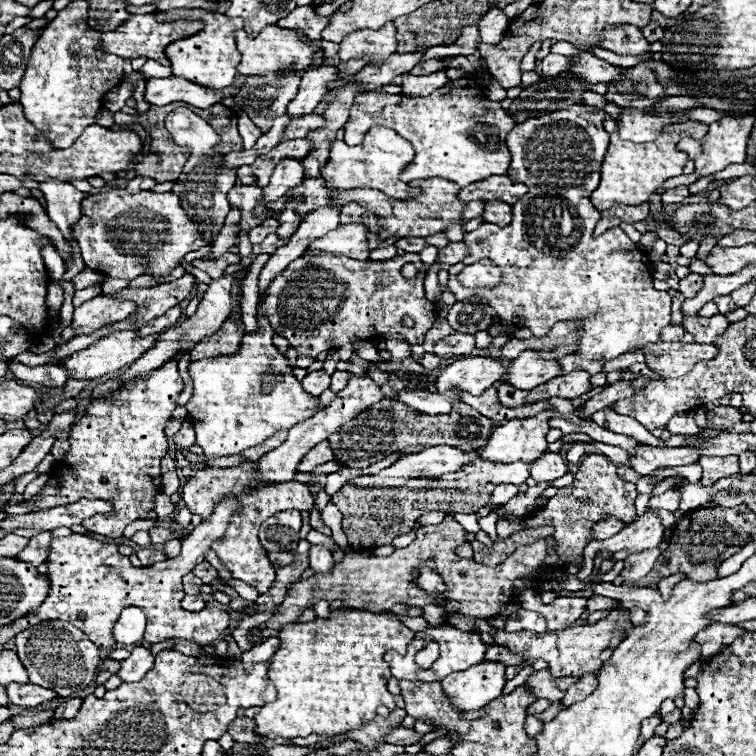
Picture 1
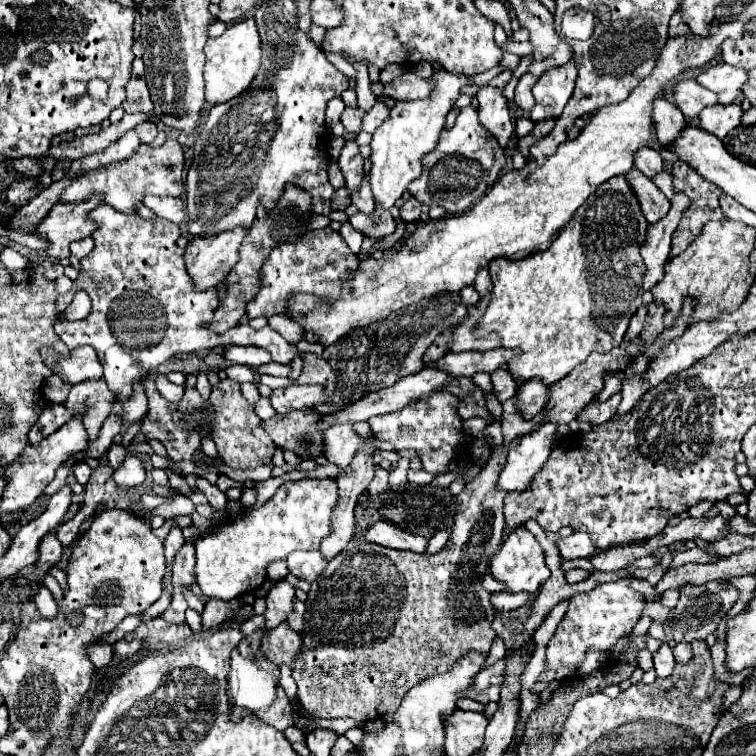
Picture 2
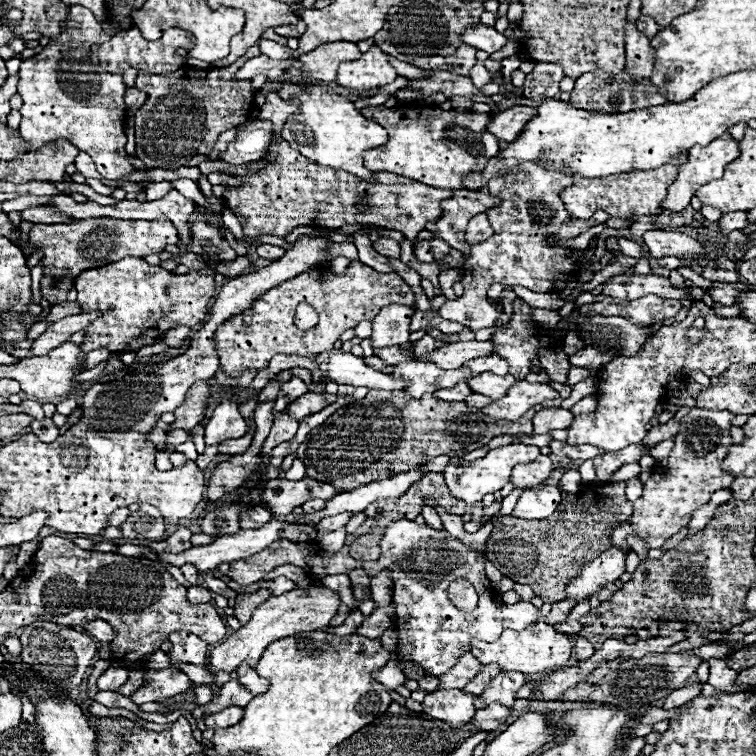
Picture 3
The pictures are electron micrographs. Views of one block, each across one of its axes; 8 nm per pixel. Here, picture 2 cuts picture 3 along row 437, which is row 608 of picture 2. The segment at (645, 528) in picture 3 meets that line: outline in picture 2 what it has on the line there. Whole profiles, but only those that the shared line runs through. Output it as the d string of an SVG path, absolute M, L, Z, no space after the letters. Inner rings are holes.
M706 582L700 586L684 586L680 588L680 600L672 614L672 638L676 642L692 642L692 640L704 640L708 634L712 634L720 620L726 616L726 612L734 606L738 600L738 588L732 586L732 582Z

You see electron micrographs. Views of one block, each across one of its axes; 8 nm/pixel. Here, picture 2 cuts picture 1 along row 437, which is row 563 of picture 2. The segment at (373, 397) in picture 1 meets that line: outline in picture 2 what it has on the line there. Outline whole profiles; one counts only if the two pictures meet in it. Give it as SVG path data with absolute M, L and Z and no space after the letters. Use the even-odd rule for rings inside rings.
M312 550L312 552L294 552L288 556L288 570L290 574L298 576L300 580L306 582L314 582L316 578L320 578L320 574L326 570L328 566L328 558L324 558L320 554L320 550Z

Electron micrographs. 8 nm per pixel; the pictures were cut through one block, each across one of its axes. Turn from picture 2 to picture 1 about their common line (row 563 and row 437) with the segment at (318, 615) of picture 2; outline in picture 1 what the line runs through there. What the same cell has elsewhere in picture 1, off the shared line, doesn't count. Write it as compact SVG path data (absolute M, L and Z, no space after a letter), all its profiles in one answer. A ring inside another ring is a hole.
M382 400L378 404L372 404L372 408L364 410L360 416L344 424L340 432L332 434L330 446L334 450L334 458L342 462L342 466L348 468L366 468L374 462L384 460L388 454L398 450L418 452L420 446L440 446L440 444L452 444L464 452L480 450L484 444L488 444L488 436L492 434L494 422L486 416L478 414L474 408L468 408L464 402L454 402L454 408L450 414L420 414L406 406L400 400Z

